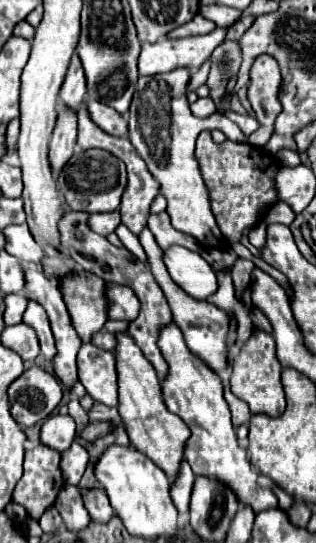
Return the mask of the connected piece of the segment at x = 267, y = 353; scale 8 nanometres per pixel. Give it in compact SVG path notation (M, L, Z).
M256 331L242 347L240 353L232 359L232 377L230 377L230 387L232 393L246 401L250 411L268 415L268 417L278 417L284 413L286 401L284 401L284 391L282 391L282 383L280 383L280 361L276 359L276 345L274 345L274 337L264 333L264 331Z

